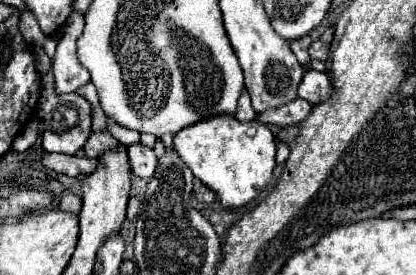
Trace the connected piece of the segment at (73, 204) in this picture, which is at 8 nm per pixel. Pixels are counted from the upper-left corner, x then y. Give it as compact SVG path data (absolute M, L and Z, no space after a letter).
M66 191L66 193L60 195L60 205L58 205L58 207L60 207L62 211L68 211L68 213L78 215L78 213L80 213L80 203L82 203L82 199L80 199L78 195Z

